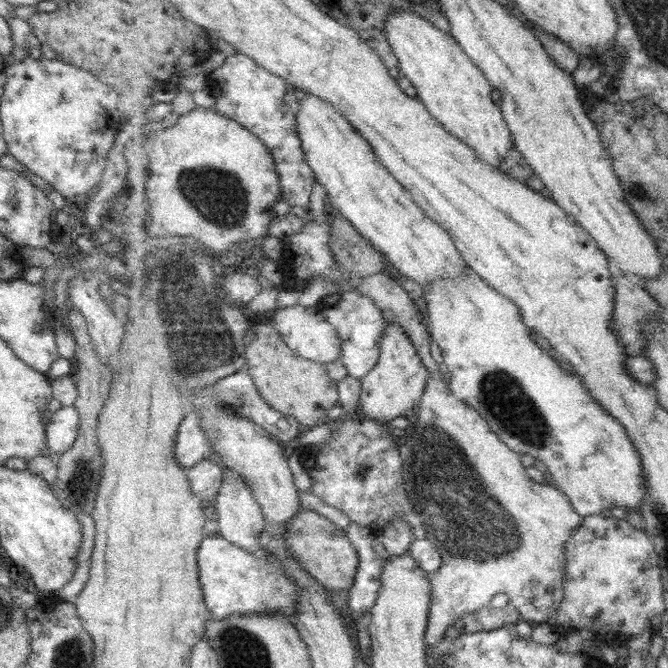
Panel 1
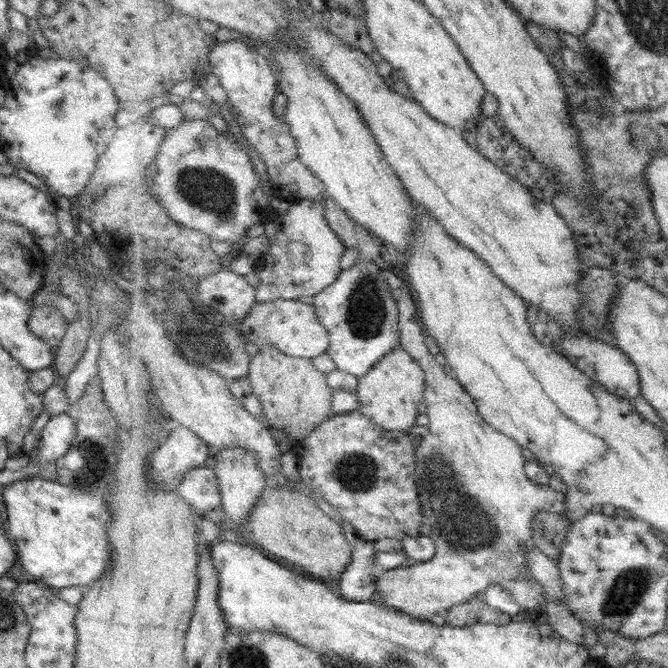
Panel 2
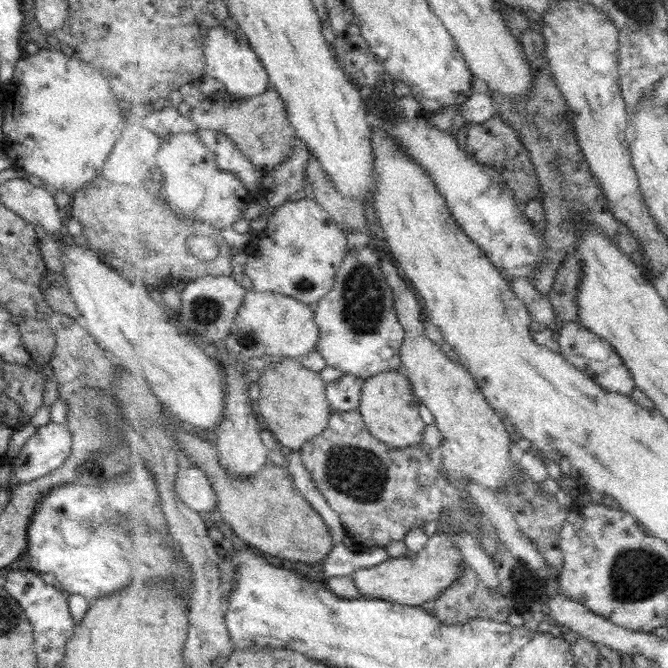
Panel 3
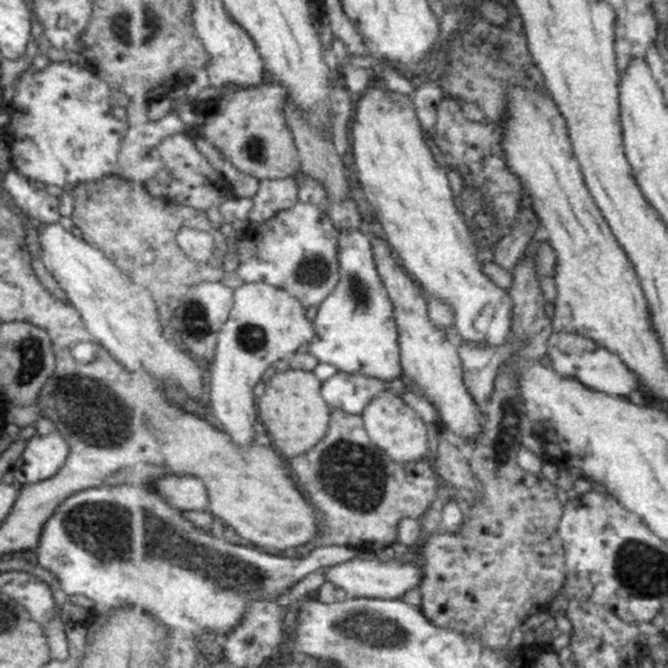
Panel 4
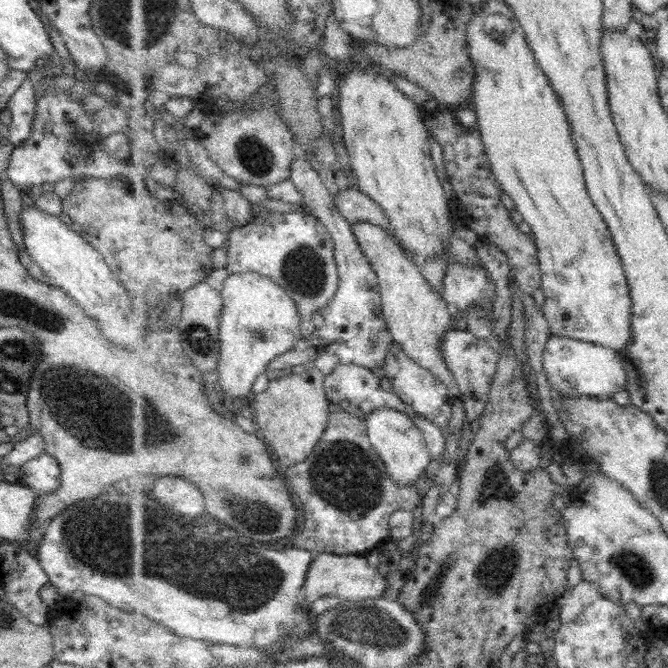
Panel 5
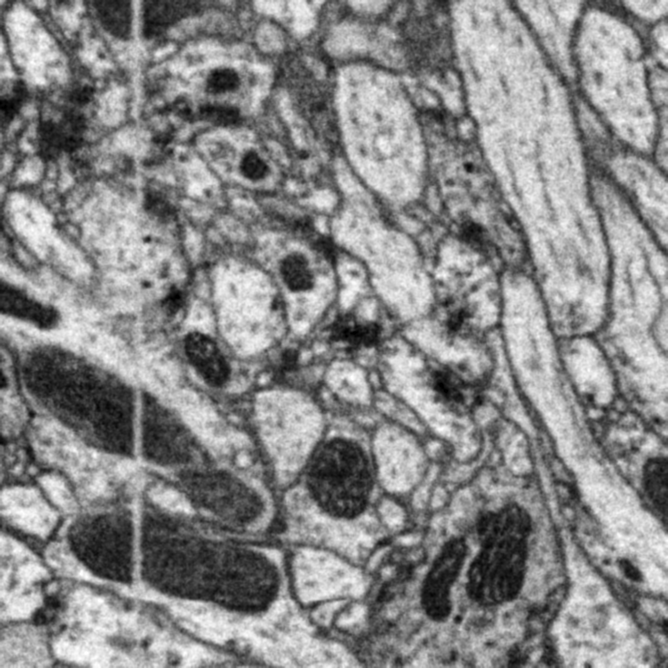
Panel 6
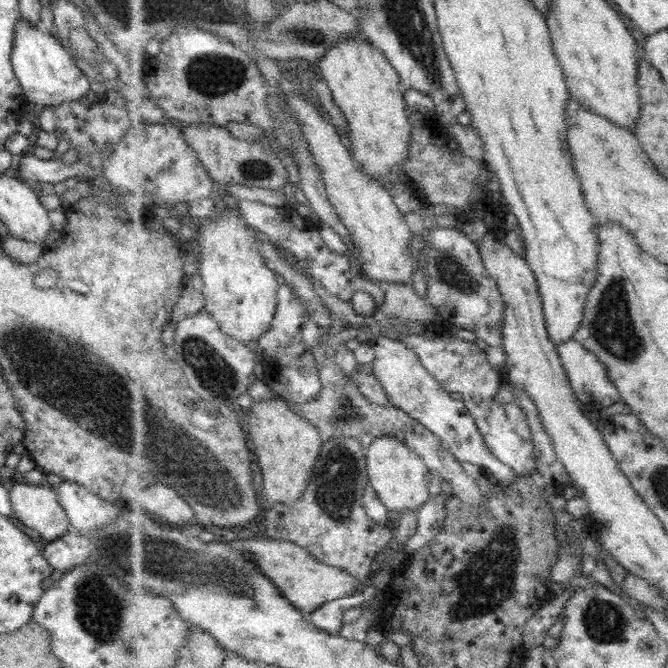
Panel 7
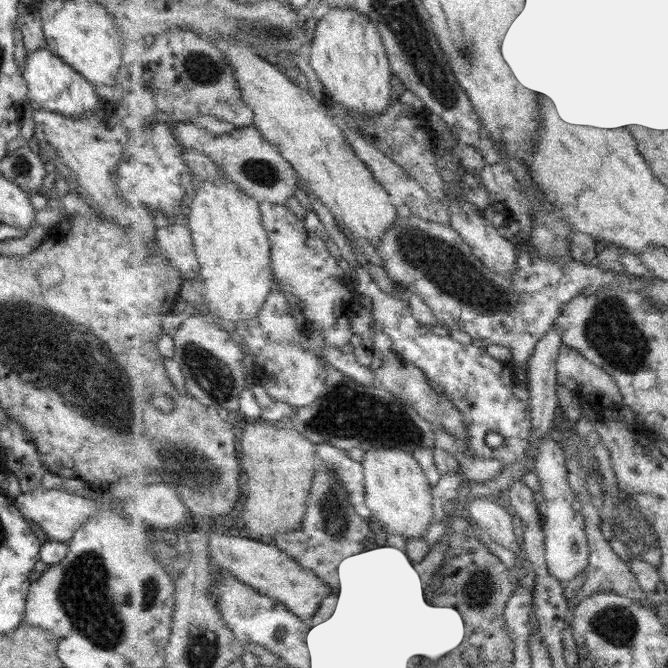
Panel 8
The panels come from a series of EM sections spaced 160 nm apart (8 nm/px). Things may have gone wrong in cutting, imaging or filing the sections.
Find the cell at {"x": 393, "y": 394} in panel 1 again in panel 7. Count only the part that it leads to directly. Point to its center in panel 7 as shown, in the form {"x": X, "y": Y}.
{"x": 402, "y": 478}

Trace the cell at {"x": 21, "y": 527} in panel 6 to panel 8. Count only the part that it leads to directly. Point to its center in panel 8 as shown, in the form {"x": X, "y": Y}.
{"x": 58, "y": 514}

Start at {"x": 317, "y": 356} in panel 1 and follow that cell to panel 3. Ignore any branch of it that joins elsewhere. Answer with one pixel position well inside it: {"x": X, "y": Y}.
{"x": 269, "y": 326}

